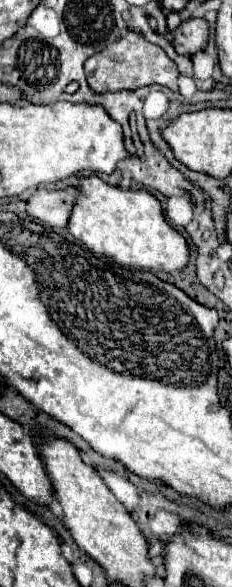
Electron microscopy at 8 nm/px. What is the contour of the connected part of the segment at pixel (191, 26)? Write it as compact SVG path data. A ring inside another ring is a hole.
M190 18L184 20L176 30L172 38L172 46L182 56L192 56L198 50L204 50L208 40L208 24L204 18Z

